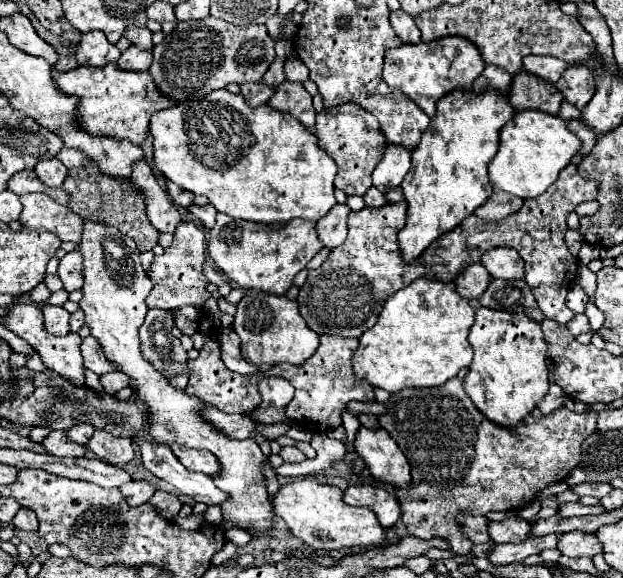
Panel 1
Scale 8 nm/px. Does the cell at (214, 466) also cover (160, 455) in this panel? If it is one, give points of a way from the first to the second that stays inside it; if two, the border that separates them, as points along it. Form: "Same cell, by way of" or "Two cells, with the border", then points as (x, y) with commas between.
Two cells, with the border (170, 446), (172, 453), (174, 453), (178, 461), (186, 469), (212, 476)

